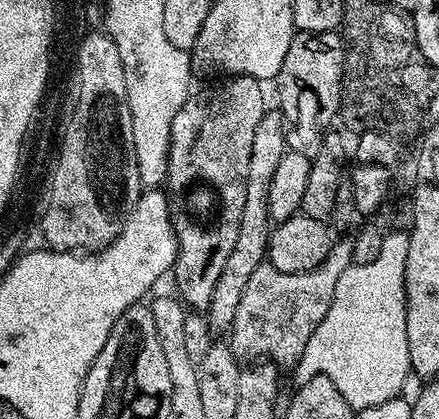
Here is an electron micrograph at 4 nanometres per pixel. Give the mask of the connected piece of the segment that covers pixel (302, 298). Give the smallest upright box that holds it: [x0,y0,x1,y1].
[230,238,354,369]

